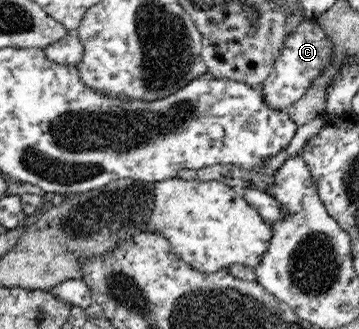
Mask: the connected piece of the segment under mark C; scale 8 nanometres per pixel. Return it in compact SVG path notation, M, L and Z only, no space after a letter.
M305 18L292 34L286 35L286 44L262 84L262 95L268 107L272 107L273 110L284 111L296 100L300 100L310 88L310 84L330 67L334 53L333 43L326 37L324 29L317 24L315 18L309 19Z

